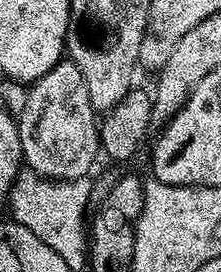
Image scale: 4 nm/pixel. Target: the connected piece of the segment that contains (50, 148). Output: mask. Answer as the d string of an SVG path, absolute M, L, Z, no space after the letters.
M62 59L28 89L17 121L24 164L39 176L53 181L89 177L89 168L101 153L101 135L99 117L91 103L91 95L87 95L83 71L79 71L73 61Z

